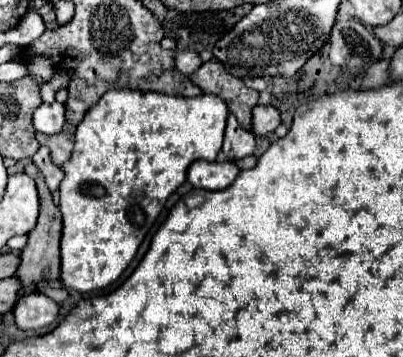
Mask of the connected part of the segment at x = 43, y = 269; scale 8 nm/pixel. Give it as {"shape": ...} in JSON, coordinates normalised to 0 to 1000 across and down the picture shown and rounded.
{"shape":[[[69,457],[60,468],[60,485],[74,490],[84,507],[89,507],[89,524],[94,524],[94,546],[99,546],[99,608],[94,608],[94,625],[89,636],[69,653],[69,686],[60,692],[50,725],[50,748],[40,759],[40,770],[55,782],[55,798],[60,798],[60,815],[55,826],[69,826],[69,821],[84,821],[84,804],[94,798],[99,782],[129,782],[129,787],[144,787],[149,782],[149,658],[154,658],[154,602],[149,602],[149,585],[134,574],[129,563],[129,541],[119,535],[114,513],[104,496],[94,496],[94,473]]]}

